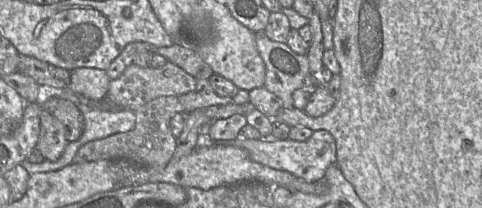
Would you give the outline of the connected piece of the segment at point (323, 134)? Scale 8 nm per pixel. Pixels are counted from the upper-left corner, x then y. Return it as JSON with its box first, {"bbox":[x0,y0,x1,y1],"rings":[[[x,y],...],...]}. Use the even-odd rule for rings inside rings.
{"bbox":[217,130,336,182],"rings":[[[326,130],[314,131],[306,141],[295,141],[291,139],[238,139],[233,141],[217,141],[217,143],[232,144],[245,150],[250,158],[262,165],[287,171],[306,182],[315,182],[325,176],[329,166],[336,164],[336,143],[333,136]]]}

